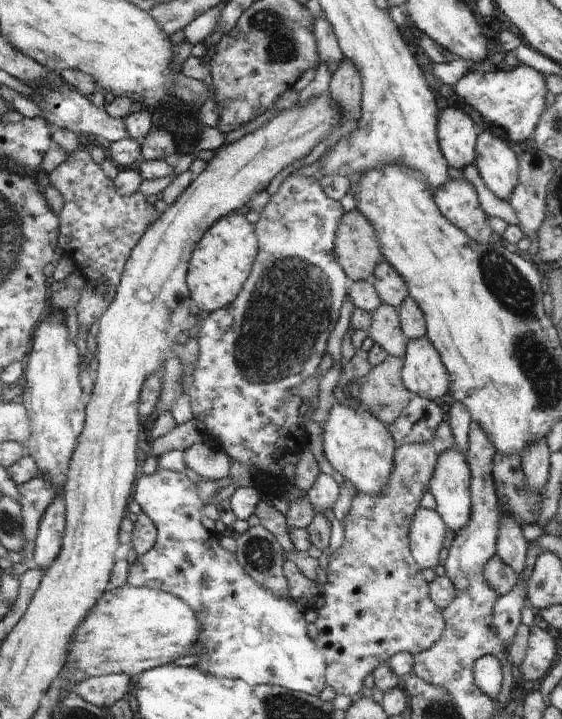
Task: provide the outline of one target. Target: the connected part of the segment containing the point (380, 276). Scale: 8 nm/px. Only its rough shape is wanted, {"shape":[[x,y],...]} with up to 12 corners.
{"shape":[[388,261],[369,282],[396,309],[410,296],[408,281]]}

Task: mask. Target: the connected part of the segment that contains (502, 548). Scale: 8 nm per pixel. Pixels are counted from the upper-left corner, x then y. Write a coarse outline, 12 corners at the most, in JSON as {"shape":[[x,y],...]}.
{"shape":[[513,516],[501,517],[498,555],[519,576],[530,542]]}

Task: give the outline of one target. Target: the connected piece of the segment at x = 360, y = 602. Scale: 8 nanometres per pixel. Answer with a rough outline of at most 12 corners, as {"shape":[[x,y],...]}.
{"shape":[[433,444],[396,448],[379,494],[342,524],[314,622],[326,680],[357,699],[399,652],[444,636],[411,554]]}

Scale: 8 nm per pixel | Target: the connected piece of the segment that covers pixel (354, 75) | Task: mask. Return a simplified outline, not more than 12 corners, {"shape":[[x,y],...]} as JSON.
{"shape":[[347,56],[331,74],[328,91],[345,108],[342,129],[359,129],[363,78]]}

